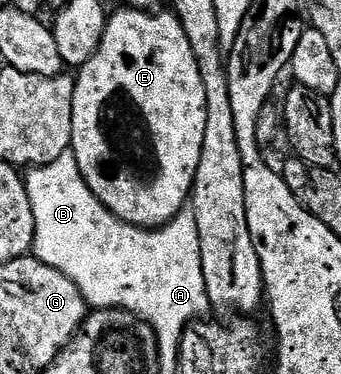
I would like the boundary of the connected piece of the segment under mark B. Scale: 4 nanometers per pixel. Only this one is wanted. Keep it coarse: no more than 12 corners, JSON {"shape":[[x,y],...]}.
{"shape":[[66,157],[25,178],[33,255],[81,285],[93,245],[82,164]]}

